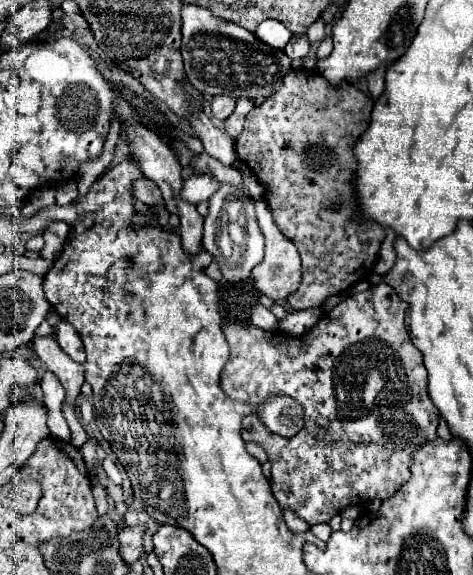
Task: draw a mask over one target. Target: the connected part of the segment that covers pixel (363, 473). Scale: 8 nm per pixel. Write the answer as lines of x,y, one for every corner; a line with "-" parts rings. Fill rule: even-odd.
378,283
378,285
372,285
368,291
364,293
354,293
350,297
346,297
340,305
336,305
332,311
324,313
320,317
320,321
310,329
306,331
304,335
300,337
292,337
292,335
284,335
284,333
272,333
272,331
262,331
262,329
256,329
248,323
240,323
236,319
222,319
222,331
224,331
224,337
230,345
230,357
228,357
228,363
220,375
220,387
222,391
236,399
236,401
242,401
242,403
262,403
266,401
270,395
290,395
294,397
302,407
304,407
304,427
298,435
294,435
292,439
284,439
284,437
278,437
278,435
272,435
256,417
244,417
242,419
242,437
244,441
254,441
258,443
266,455
268,455
268,461
272,463
272,493
274,497
278,499
280,507
288,507
292,509
300,519
304,519
308,525
316,525
316,523
328,523
336,513
340,513
344,507
348,505
358,505
358,503
368,503
372,499
388,499
392,497
398,487
402,487
408,479
410,479
410,461
412,461
412,453
420,449
420,445
436,439
436,427
438,427
438,417
440,413
436,411
430,395
428,395
428,373
426,373
426,367
422,363
422,355
420,351
412,345
410,337
408,337
408,331
404,327
404,315
406,315
406,309
408,305
404,301
400,301
400,297
396,295
396,291
386,285
386,283
-
360,393
378,393
374,403
368,405
368,407
362,407
360,405

